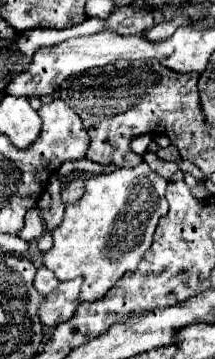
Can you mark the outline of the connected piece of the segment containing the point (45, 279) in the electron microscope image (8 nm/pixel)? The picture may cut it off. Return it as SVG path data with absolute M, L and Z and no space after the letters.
M41 266L39 270L37 270L37 276L35 276L35 288L43 294L43 296L47 296L49 292L53 292L57 286L59 286L61 282L53 276L53 272L49 272L45 266Z

